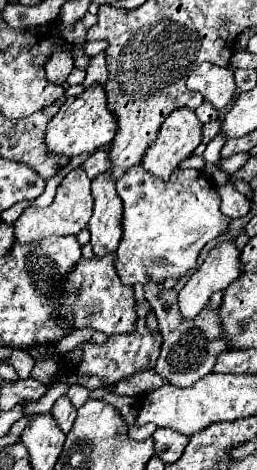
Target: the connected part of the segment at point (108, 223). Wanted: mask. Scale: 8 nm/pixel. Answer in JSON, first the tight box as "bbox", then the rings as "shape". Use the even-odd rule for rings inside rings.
{"bbox":[89,173,123,257],"shape":[[[101,173],[91,183],[95,207],[93,217],[89,221],[91,245],[95,257],[103,257],[107,253],[115,253],[121,241],[121,215],[123,203],[115,191],[115,183]]]}

